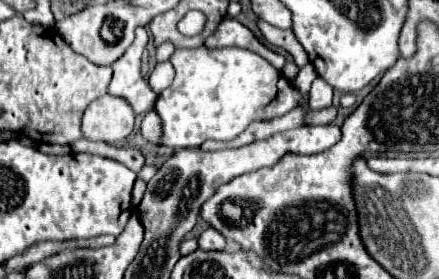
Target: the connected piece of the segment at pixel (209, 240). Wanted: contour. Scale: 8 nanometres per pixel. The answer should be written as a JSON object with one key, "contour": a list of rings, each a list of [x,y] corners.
{"contour":[[[209,227],[207,231],[201,233],[201,237],[199,237],[199,247],[201,247],[203,251],[211,251],[211,249],[213,249],[213,251],[221,251],[221,249],[225,249],[225,237],[219,235],[217,229]]]}

